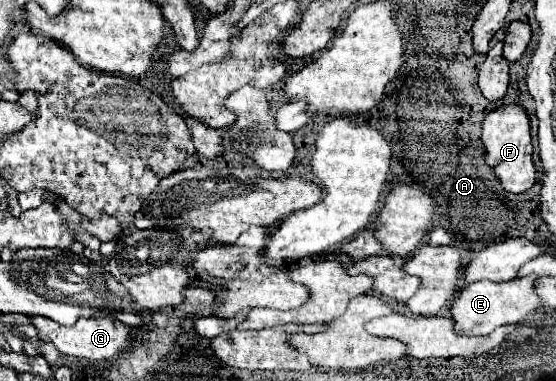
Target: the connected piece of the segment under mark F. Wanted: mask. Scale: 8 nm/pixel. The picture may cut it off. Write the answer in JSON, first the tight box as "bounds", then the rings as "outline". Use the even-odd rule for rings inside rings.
{"bounds":[482,105,536,193],"outline":[[[502,105],[486,115],[482,121],[482,147],[486,149],[486,163],[494,169],[496,179],[508,193],[524,193],[536,181],[536,167],[532,161],[530,119],[520,105]]]}

